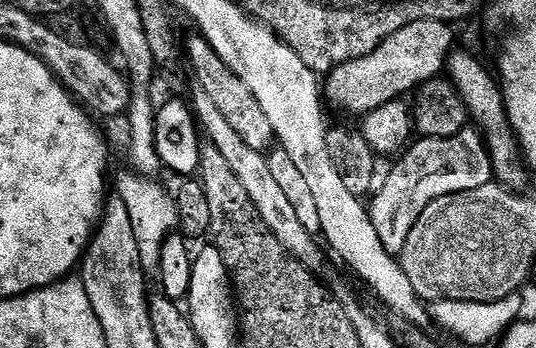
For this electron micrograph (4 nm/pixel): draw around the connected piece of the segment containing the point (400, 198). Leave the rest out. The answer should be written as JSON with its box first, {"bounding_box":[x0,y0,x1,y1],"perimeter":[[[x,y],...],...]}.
{"bounding_box":[370,128,494,256],"perimeter":[[[475,128],[449,138],[421,137],[413,141],[395,162],[396,167],[389,172],[388,179],[379,183],[370,198],[370,213],[374,228],[378,228],[378,240],[382,240],[386,252],[393,256],[404,251],[414,224],[418,224],[418,216],[422,216],[434,200],[447,194],[470,192],[470,188],[482,188],[494,178],[492,157],[484,135]]]}

